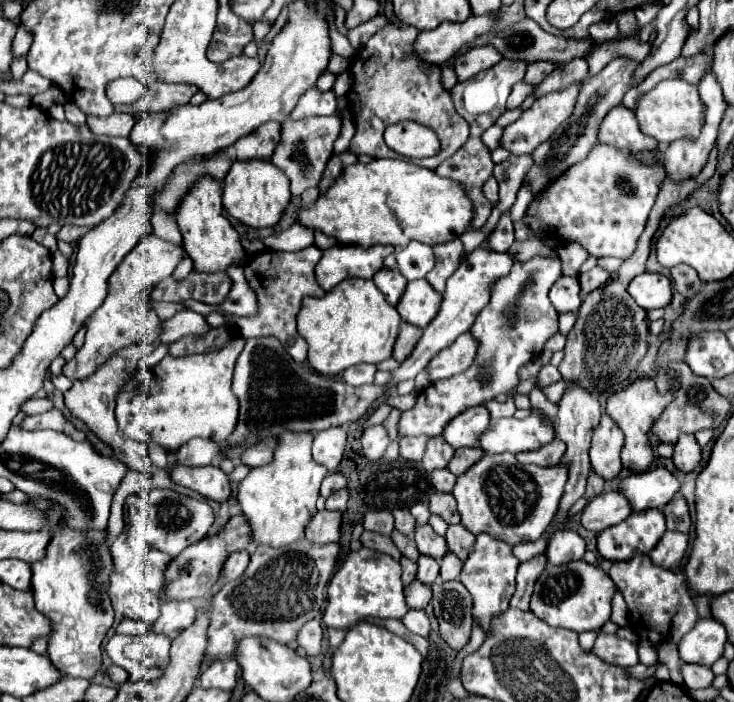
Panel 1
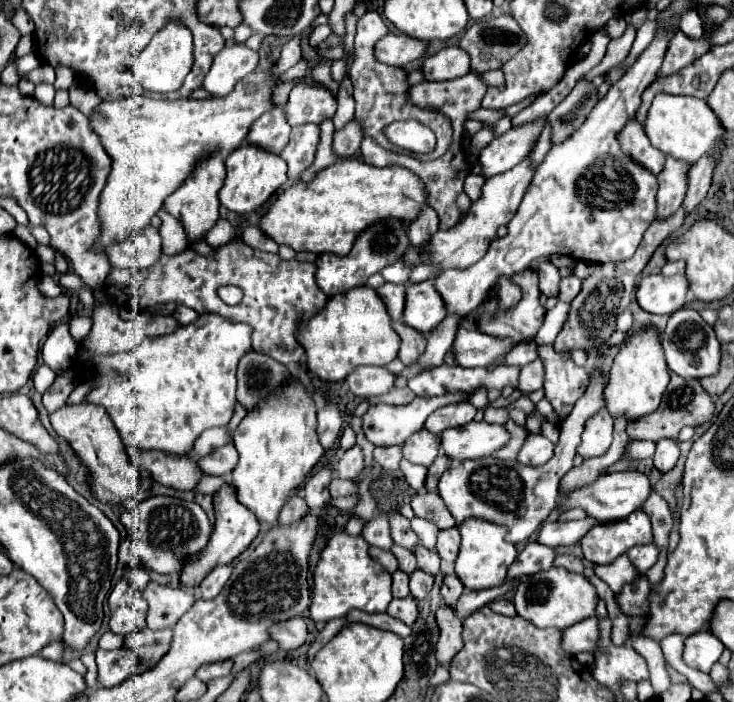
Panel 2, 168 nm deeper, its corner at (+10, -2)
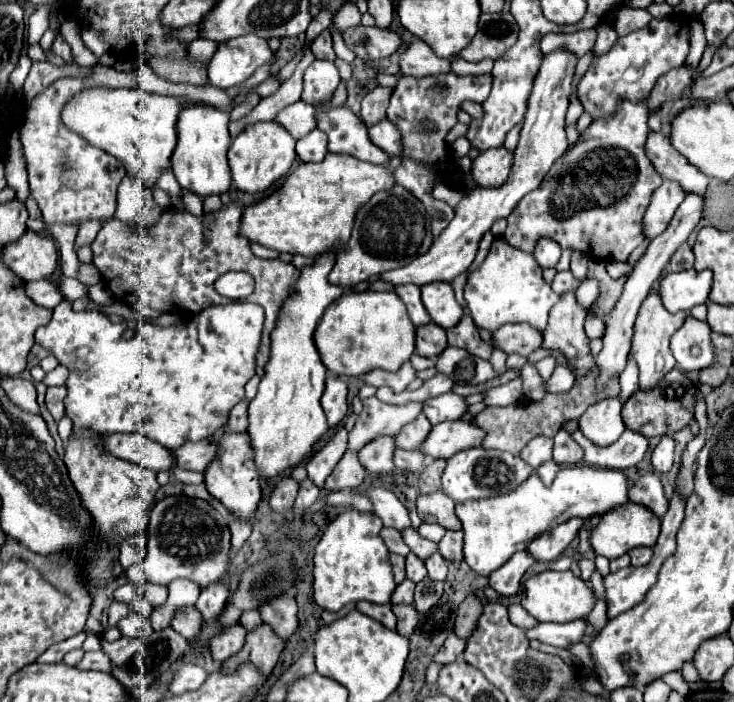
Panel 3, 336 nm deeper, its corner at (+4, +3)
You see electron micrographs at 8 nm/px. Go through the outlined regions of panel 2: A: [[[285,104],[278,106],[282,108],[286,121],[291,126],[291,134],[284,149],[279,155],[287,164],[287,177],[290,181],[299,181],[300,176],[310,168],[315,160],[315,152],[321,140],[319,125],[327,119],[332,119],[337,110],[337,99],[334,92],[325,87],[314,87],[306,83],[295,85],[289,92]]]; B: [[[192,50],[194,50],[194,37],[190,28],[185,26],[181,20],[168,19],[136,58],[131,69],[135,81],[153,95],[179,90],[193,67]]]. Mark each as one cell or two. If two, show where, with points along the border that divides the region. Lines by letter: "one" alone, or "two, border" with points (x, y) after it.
A: two, border (318, 125), (309, 122), (291, 127)
B: one

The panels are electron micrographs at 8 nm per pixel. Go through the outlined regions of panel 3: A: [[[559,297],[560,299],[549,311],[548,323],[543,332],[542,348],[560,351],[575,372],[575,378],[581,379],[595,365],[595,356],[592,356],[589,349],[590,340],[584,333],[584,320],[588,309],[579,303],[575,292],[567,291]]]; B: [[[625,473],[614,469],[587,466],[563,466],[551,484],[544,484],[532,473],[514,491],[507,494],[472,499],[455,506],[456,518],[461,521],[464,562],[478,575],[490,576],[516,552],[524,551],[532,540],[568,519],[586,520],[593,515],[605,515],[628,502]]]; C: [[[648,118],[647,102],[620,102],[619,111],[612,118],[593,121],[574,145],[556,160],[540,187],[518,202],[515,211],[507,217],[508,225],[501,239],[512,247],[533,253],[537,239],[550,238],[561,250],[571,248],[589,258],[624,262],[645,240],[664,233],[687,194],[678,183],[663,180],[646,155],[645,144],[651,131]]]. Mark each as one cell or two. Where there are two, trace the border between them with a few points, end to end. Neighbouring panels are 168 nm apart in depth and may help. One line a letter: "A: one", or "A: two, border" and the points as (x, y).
A: one
B: one
C: two, border (663, 180), (651, 195), (640, 221), (642, 223), (641, 232), (645, 239)

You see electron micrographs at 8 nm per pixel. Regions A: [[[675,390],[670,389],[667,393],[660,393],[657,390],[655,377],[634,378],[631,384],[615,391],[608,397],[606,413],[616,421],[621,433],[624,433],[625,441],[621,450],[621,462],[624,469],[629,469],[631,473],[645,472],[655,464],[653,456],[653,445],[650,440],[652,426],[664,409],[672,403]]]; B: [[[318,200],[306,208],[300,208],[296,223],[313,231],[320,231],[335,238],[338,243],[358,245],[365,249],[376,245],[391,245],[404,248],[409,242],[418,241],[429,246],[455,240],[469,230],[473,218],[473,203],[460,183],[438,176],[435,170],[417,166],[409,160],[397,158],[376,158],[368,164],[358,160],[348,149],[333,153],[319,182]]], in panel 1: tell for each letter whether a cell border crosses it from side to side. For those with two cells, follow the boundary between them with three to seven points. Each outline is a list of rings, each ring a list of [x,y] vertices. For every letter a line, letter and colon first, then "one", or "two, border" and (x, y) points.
A: one
B: two, border (358, 161), (348, 165), (320, 193)

